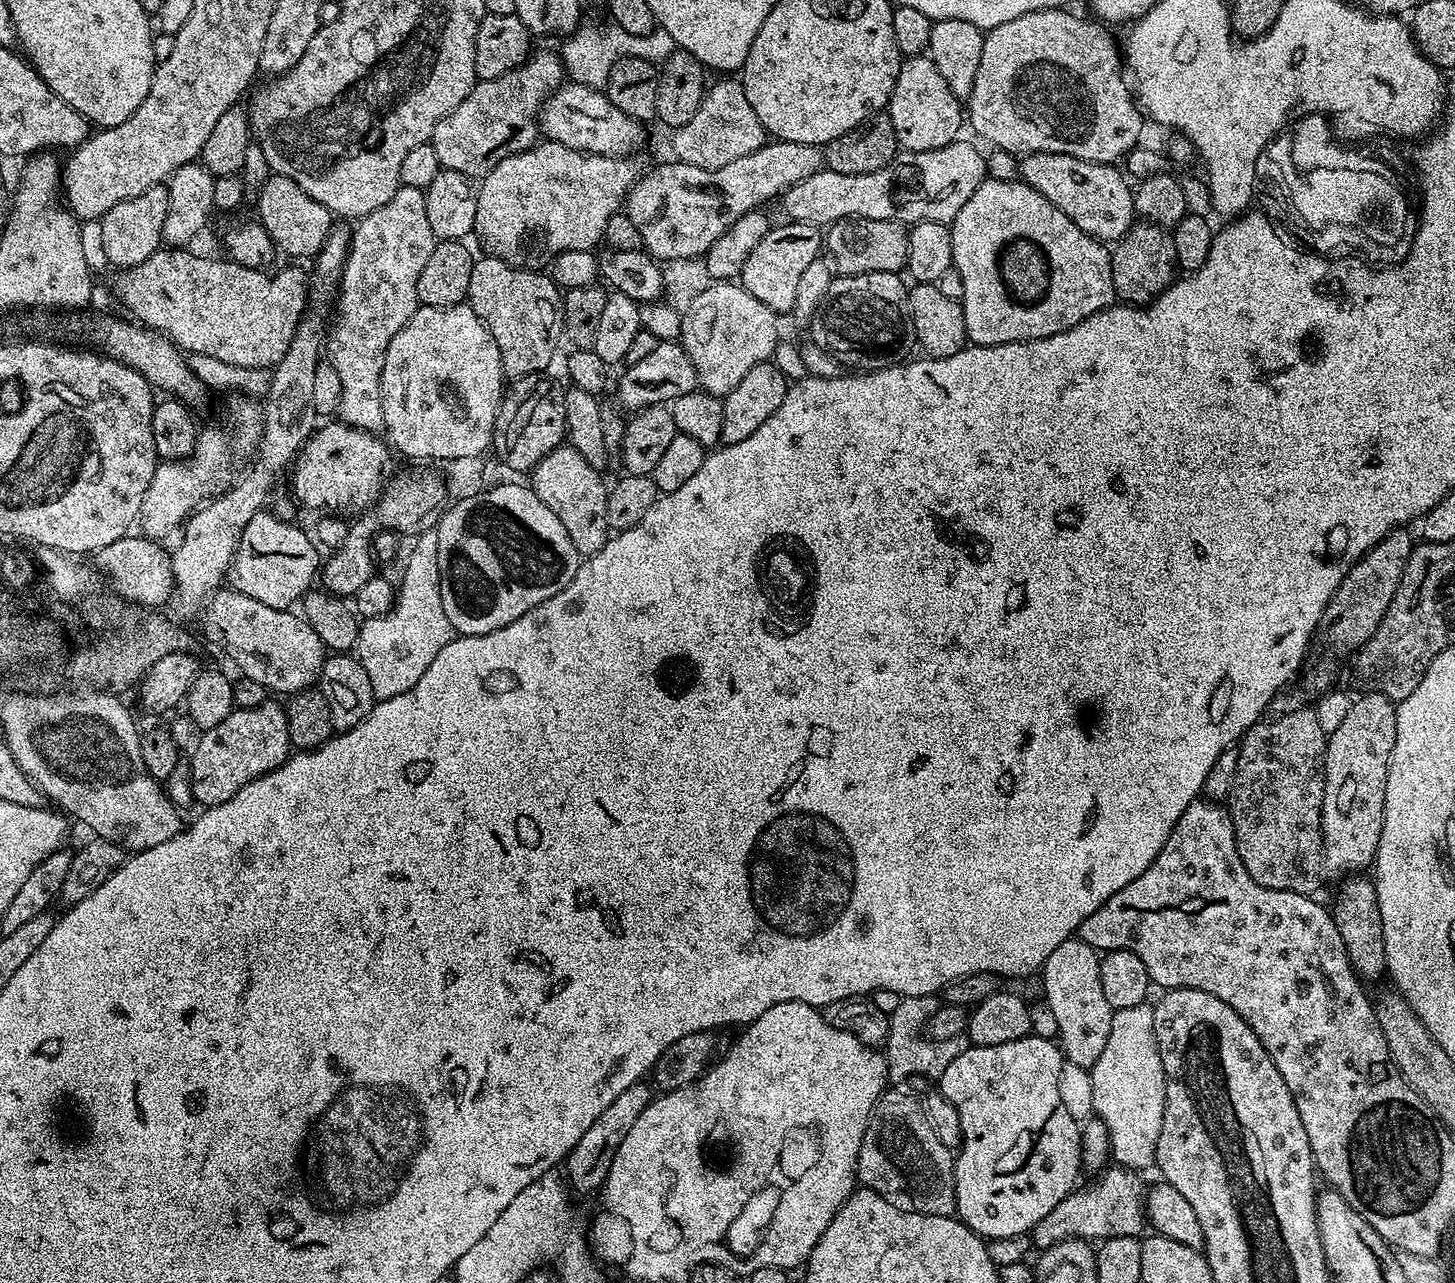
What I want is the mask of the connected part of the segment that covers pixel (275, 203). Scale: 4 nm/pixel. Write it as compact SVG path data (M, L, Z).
M269 175L268 181L258 190L260 196L256 200L258 223L266 230L277 249L288 256L315 257L334 226L334 217L331 212L322 206L322 202L314 202L298 182L285 176Z

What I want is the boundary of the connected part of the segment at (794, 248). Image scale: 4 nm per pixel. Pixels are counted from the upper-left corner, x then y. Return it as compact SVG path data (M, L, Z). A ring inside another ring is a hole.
M787 222L781 228L769 227L766 238L754 246L750 258L746 258L746 266L742 266L738 277L739 283L762 306L777 314L791 313L794 302L798 298L798 281L810 262L818 259L822 252L822 232L817 225L807 222Z

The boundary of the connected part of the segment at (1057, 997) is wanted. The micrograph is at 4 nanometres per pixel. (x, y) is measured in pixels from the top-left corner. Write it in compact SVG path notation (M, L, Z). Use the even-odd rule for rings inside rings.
M1079 938L1062 942L1050 958L1046 958L1042 969L1044 976L1044 1000L1048 1003L1048 1012L1056 1023L1056 1032L1061 1052L1069 1065L1077 1064L1084 1070L1090 1070L1094 1062L1106 1050L1106 1038L1110 1038L1113 1008L1102 994L1100 974L1101 953L1091 948Z

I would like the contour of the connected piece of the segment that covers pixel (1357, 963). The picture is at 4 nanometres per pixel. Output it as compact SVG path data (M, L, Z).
M1352 874L1340 888L1336 901L1330 904L1330 911L1334 918L1334 926L1338 926L1338 934L1342 934L1342 942L1346 946L1348 960L1352 969L1361 981L1376 980L1385 975L1386 942L1382 938L1382 910L1378 910L1378 894L1375 883L1368 880L1364 874Z

